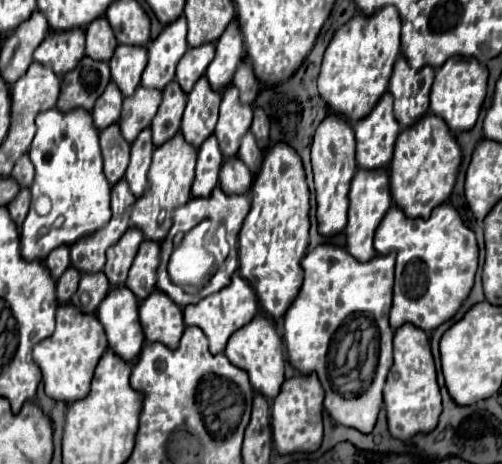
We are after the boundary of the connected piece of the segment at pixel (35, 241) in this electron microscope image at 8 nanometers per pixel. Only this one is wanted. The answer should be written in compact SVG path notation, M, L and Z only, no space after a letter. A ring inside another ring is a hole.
M57 108L47 110L43 114L37 116L37 134L33 138L31 150L29 150L29 158L35 166L35 180L31 186L31 194L33 198L37 198L39 194L47 194L53 202L53 208L47 216L39 216L33 208L29 210L23 228L21 228L21 254L23 258L31 260L45 260L47 254L59 246L71 246L77 240L95 234L97 230L101 230L109 220L111 220L111 208L109 208L109 200L111 200L111 186L103 174L103 158L101 158L101 148L99 148L99 132L93 126L93 118L87 110L77 108L71 112L61 112ZM57 216L65 216L65 224L61 228L53 228L53 222L57 220ZM47 228L45 236L39 236L39 230Z

